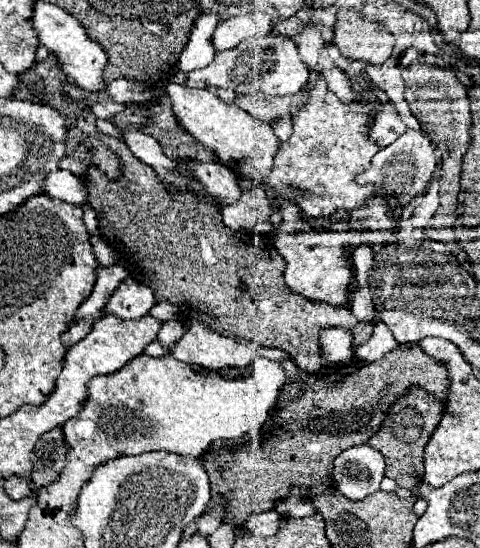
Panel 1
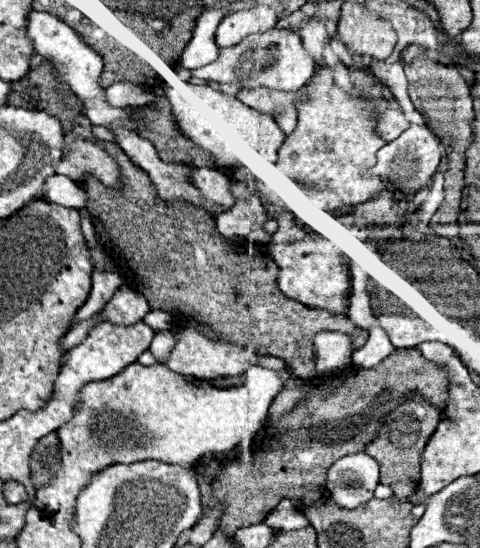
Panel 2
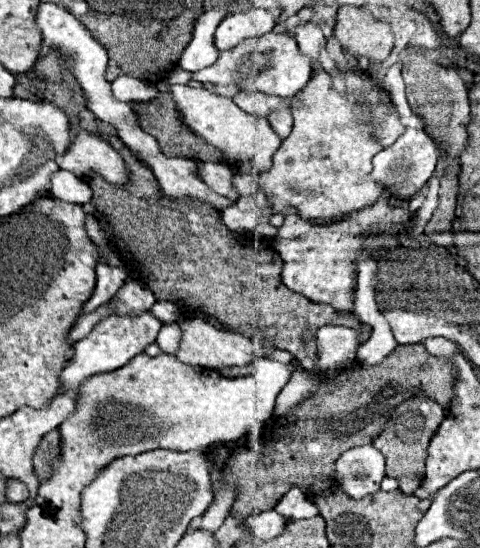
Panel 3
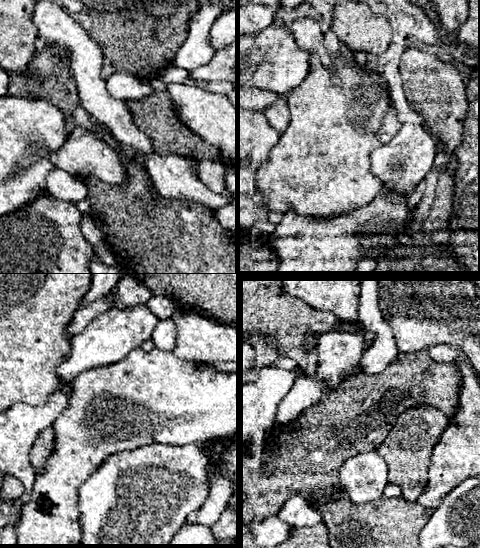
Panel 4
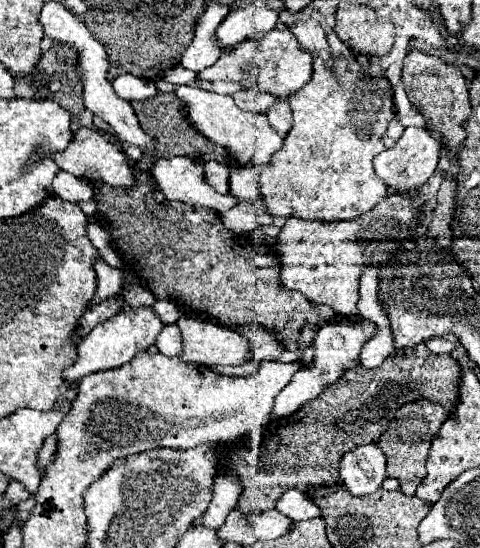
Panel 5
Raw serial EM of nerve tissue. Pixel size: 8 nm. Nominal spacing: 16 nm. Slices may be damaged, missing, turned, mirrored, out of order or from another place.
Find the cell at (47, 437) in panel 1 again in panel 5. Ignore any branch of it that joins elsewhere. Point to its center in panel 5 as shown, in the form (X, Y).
(47, 452)

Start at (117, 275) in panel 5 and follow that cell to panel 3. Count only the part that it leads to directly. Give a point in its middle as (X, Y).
(110, 279)

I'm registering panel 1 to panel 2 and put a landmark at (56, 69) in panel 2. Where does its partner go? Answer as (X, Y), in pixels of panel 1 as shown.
(62, 61)

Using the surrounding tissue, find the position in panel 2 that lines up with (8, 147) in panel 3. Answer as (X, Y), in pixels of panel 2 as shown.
(4, 152)

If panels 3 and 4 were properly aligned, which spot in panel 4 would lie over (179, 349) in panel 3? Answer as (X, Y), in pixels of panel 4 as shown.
(174, 344)

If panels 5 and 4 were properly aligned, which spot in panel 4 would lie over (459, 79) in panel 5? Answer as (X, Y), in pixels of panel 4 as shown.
(456, 75)

